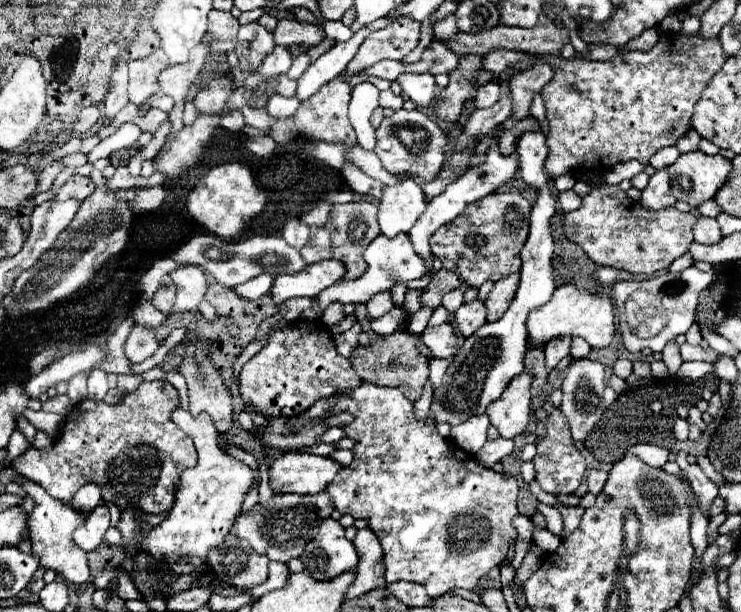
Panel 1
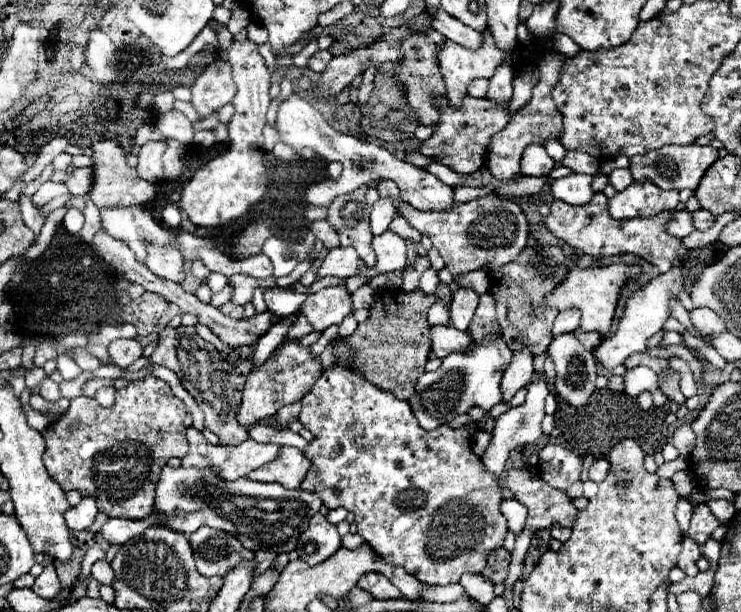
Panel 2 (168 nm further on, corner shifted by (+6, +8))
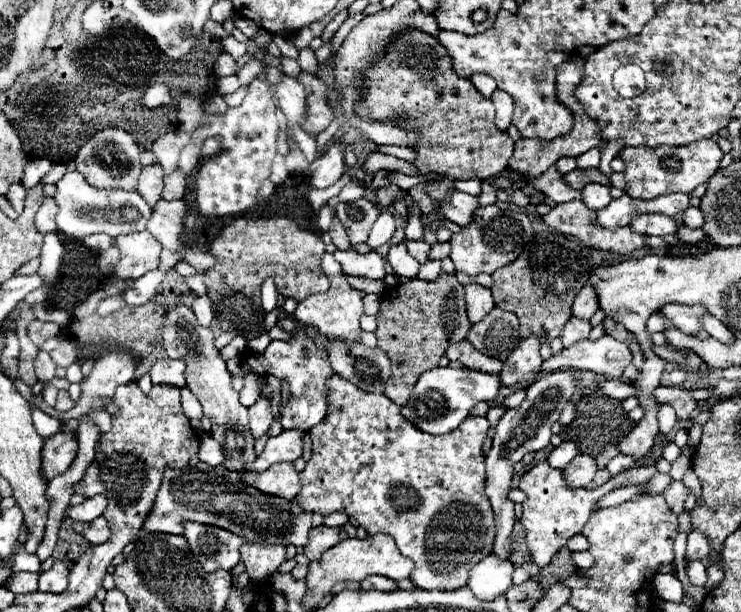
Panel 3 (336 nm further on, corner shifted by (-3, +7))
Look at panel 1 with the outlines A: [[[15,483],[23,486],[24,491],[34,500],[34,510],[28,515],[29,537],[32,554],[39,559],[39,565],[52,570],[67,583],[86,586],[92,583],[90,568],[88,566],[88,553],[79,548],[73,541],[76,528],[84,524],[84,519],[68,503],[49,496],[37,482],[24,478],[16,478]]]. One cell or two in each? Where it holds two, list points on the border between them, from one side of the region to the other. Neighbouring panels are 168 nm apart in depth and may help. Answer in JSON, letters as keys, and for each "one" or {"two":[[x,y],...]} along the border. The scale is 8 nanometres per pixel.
{"A":"one"}

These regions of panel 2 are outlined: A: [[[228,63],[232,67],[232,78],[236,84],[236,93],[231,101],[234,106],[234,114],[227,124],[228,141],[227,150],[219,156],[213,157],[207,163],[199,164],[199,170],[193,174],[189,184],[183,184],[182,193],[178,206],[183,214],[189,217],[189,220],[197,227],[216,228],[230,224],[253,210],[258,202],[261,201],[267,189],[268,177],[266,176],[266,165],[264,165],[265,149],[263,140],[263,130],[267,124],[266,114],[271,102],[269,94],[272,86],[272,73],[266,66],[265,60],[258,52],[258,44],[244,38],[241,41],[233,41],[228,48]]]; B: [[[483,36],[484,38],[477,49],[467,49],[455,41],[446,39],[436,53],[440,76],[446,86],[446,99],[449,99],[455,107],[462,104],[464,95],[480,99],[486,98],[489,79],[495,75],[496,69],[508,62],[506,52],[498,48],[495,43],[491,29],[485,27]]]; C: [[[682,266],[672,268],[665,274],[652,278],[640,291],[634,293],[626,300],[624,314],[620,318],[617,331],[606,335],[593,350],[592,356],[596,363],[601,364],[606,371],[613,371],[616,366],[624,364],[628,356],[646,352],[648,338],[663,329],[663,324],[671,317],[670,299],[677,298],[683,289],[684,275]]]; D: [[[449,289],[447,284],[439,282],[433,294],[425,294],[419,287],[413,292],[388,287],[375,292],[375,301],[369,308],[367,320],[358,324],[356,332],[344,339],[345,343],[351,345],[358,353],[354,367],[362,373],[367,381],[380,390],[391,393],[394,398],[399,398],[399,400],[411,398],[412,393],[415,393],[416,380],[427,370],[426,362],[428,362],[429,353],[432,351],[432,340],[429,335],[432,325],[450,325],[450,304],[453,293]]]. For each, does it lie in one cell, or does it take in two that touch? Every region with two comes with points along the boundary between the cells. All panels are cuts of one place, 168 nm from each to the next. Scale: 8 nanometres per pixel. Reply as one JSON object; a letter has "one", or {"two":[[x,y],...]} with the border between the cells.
{"A":"one","B":{"two":[[488,79],[486,77],[473,78],[466,85],[467,94]]},"C":"one","D":{"two":[[449,305],[438,299],[429,308],[427,319],[432,324]]}}

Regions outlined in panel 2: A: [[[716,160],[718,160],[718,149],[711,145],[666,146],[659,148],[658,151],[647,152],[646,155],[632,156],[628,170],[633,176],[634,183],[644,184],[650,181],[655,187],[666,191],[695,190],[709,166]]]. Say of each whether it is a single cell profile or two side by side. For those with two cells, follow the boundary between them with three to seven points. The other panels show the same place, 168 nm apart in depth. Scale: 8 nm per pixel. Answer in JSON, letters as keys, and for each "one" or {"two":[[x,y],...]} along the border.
{"A":"one"}

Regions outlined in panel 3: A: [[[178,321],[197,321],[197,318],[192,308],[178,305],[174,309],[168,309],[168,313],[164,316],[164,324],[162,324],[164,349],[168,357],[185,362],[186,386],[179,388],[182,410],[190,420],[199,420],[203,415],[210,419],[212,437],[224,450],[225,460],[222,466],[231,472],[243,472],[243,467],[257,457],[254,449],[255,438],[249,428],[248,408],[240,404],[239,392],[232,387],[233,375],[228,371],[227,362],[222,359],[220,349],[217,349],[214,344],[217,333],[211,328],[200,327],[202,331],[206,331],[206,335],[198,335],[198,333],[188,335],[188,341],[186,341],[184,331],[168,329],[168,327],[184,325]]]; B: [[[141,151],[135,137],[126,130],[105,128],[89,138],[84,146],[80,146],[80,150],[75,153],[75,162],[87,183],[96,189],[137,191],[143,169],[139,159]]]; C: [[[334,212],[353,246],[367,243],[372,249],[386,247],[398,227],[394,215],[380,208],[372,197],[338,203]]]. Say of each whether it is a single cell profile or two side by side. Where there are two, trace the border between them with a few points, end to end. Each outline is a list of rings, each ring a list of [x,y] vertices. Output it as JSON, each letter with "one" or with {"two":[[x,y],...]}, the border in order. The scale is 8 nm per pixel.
{"A":{"two":[[186,386],[196,397],[204,414]]},"B":"one","C":{"two":[[383,209],[371,225],[367,242]]}}

